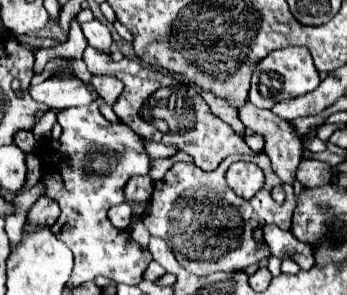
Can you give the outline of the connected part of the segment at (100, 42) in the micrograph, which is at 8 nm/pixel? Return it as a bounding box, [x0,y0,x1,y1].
[82,21,112,49]

